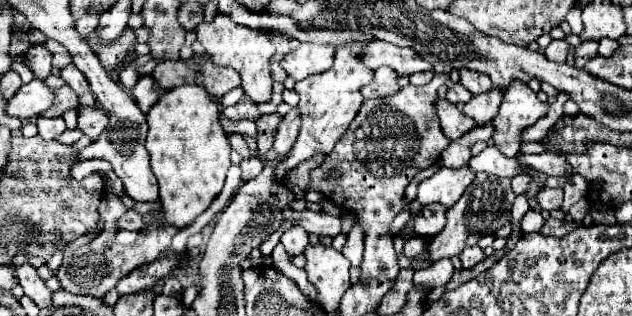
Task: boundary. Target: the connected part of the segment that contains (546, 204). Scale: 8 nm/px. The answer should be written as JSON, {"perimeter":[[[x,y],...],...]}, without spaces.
{"perimeter":[[[544,187],[538,193],[538,203],[542,205],[542,209],[546,211],[558,210],[563,202],[564,192],[562,188]]]}

